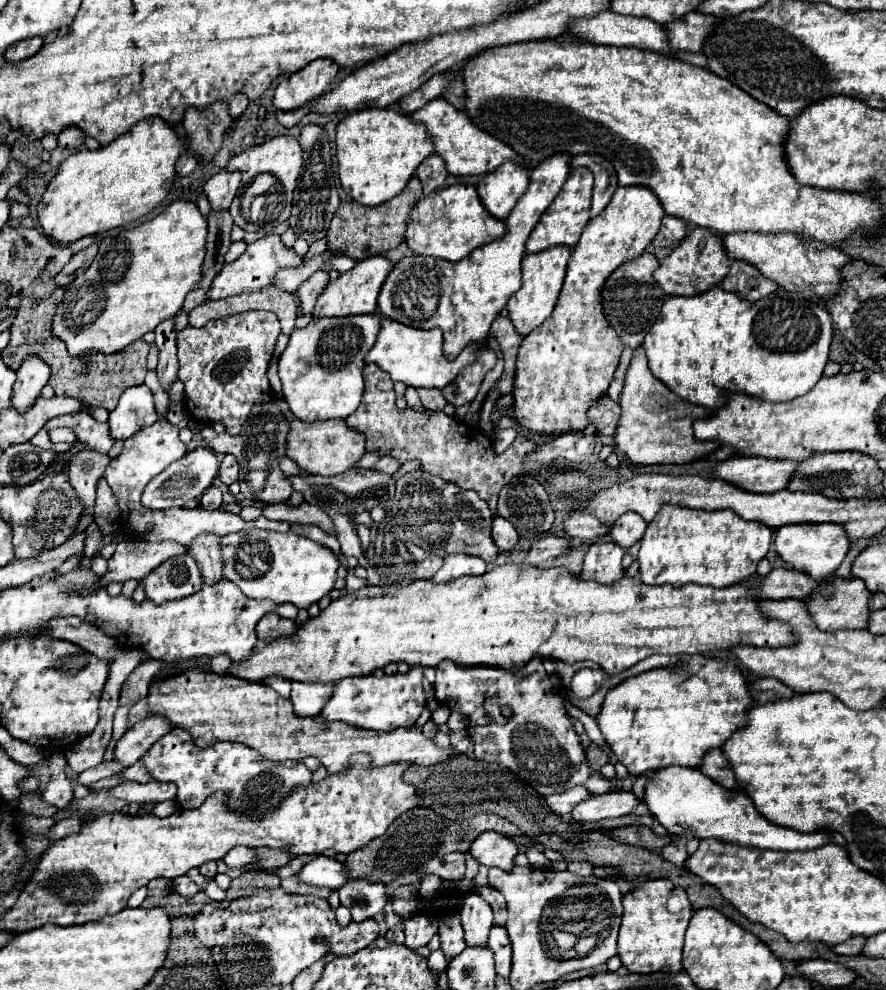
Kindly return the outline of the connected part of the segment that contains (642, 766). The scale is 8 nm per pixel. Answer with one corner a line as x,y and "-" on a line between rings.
682,654
674,668
648,670
614,686
606,694
604,704
594,720
616,758
628,768
632,776
640,776
666,766
700,766
706,750
720,748
732,736
732,732
746,722
744,712
750,708
750,702
752,698
748,694
746,680
734,660
722,662
702,654

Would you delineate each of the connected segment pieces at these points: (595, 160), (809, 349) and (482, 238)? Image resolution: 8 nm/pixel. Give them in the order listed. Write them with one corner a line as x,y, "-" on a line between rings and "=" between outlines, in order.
580,154
572,158
572,168
588,166
594,174
594,194
592,194
592,210
590,216
596,218
610,202
614,190
618,188
618,176
612,164
606,158
594,154
=
714,286
704,294
666,298
660,316
644,338
644,348
648,366
658,380
668,384
668,388
672,388
672,392
676,392
680,398
716,410
724,404
724,394
730,392
748,394
766,402
788,402
806,394
824,372
832,332
832,318
824,304
816,300
804,300
804,296
796,296
796,292
776,290
772,296
748,304
736,294
=
454,184
444,190
438,190
430,196
424,196
416,202
410,212
406,228
406,244
424,256
436,256
450,262
464,258
474,248
488,244
506,234
504,220
494,218
482,204
476,186
472,184

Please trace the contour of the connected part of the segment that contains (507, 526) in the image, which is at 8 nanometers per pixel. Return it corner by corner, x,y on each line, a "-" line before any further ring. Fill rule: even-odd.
500,516
492,518
492,540
500,550
512,550
516,546
518,538
520,538
518,532
514,530
514,526
508,520
504,520

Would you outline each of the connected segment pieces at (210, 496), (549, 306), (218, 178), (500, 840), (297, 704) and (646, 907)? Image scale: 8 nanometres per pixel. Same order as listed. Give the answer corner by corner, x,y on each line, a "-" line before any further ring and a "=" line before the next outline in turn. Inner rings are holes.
210,486
204,494
202,494
202,500
200,500
200,506
206,508
206,510
216,510
220,508
222,504
222,492
218,486
=
552,246
548,250
524,256
524,260
522,260
522,286
508,300
510,320
512,320
514,328
518,332
522,332
522,336
530,334
536,326
540,326
552,314
552,310
558,302
564,278
566,278
568,260
570,260
568,246
=
220,170
218,174
214,174
206,184
204,184
204,194
210,200
210,206
216,210
222,208
230,208
232,198
238,192
242,174
240,172
230,172
230,170
=
484,830
470,842
470,856
474,856
482,866
496,866
502,870
512,870
514,856
518,852
518,846
512,838
494,832
=
292,682
292,704
296,716
318,716
326,700
332,696
332,686
320,682
=
648,880
648,884
634,886
622,898
624,914
618,936
618,958
630,972
650,974
668,970
678,974
682,970
684,934
694,914
686,892
670,880

